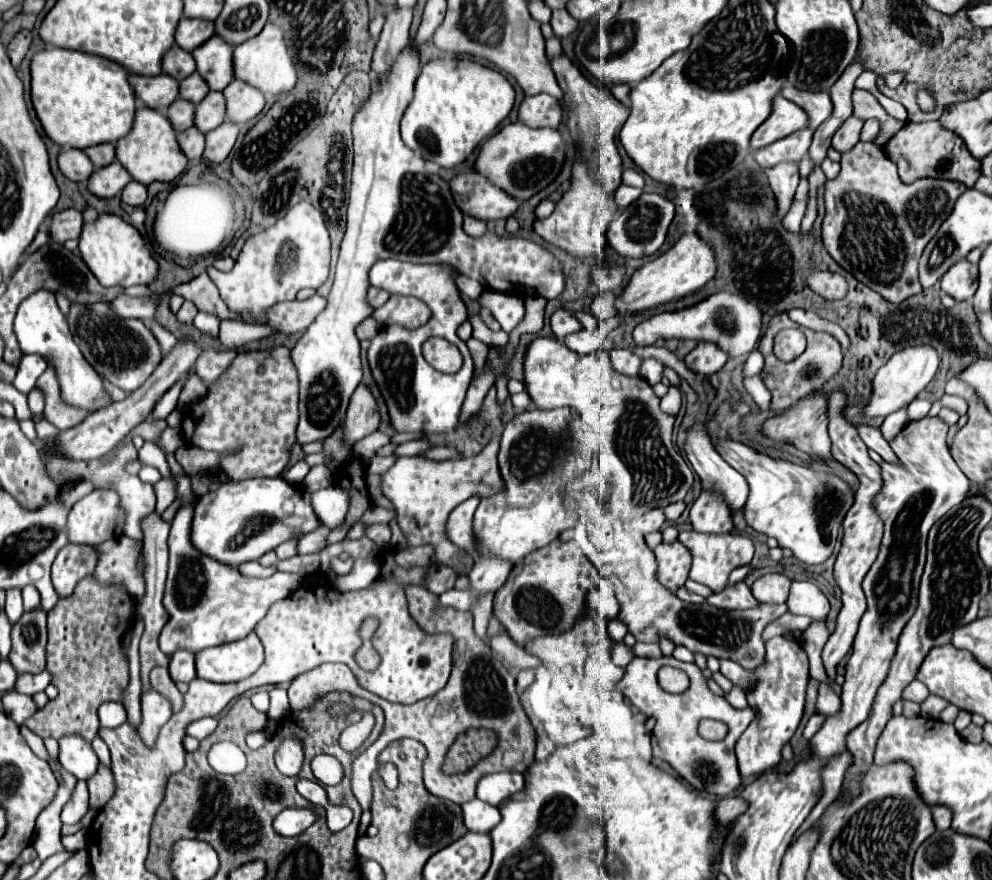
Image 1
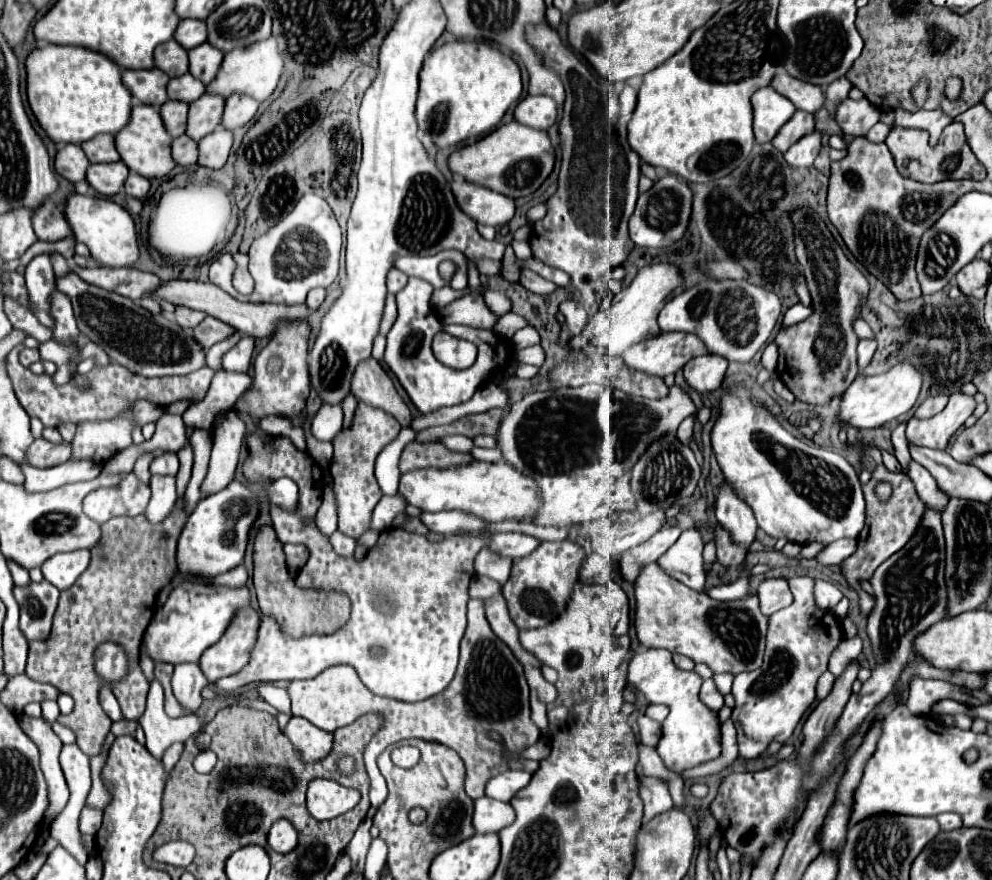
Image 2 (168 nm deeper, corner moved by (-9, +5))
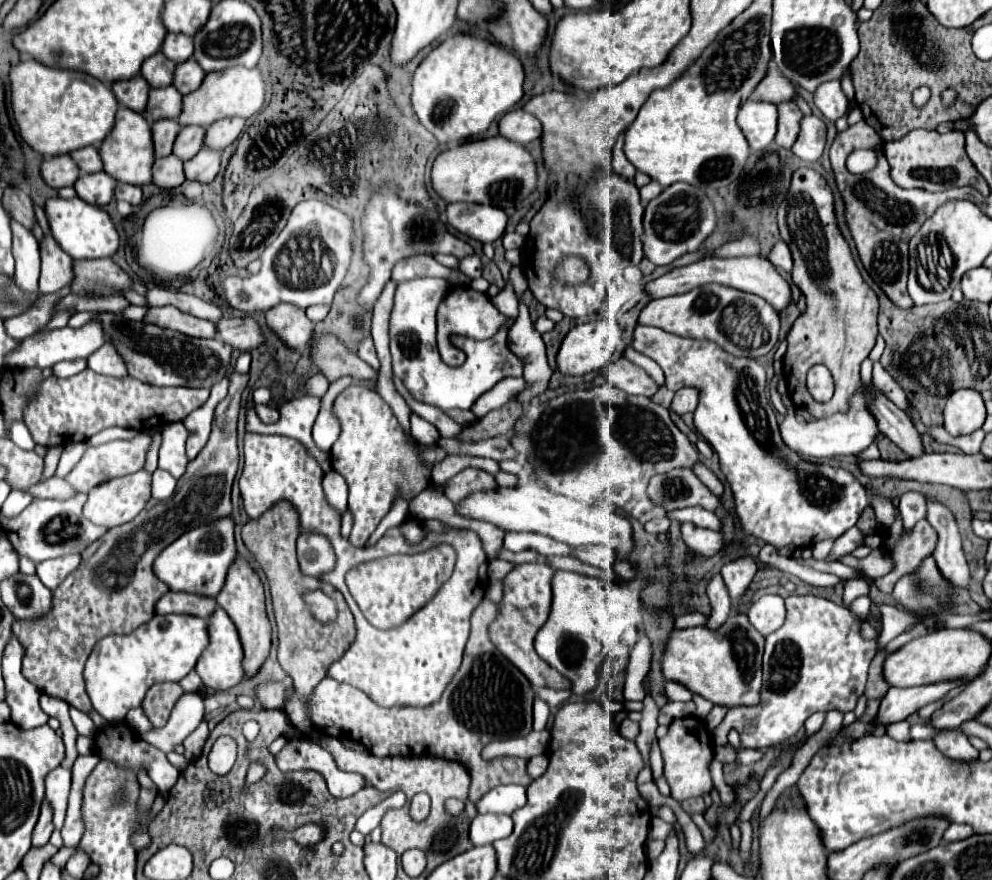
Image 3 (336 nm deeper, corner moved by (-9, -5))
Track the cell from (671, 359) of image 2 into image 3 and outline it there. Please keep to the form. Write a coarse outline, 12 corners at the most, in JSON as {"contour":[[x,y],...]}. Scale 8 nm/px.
{"contour":[[645,329],[639,351],[719,453],[743,533],[837,539],[869,505],[841,467],[783,447],[767,373]]}

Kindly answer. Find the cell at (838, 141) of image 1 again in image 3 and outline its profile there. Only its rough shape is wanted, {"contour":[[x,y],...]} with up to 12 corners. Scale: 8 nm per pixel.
{"contour":[[839,81],[815,89],[815,105],[829,121],[847,111]]}

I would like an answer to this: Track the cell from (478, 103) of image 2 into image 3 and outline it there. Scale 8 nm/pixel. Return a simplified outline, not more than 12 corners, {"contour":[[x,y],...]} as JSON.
{"contour":[[447,37],[413,75],[439,143],[467,141],[523,97],[523,65]]}

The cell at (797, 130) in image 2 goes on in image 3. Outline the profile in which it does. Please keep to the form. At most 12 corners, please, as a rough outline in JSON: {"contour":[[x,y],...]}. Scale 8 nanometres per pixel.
{"contour":[[793,101],[779,103],[775,143],[791,149],[803,113]]}

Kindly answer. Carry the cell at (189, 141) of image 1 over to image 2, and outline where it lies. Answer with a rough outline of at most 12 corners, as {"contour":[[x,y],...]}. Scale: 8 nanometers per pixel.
{"contour":[[187,135],[173,141],[177,165],[191,167],[199,159],[199,143]]}

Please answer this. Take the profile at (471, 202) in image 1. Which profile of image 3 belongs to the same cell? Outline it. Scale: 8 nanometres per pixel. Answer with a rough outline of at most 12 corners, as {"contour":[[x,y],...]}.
{"contour":[[447,205],[447,221],[463,235],[493,243],[507,225],[503,209]]}

